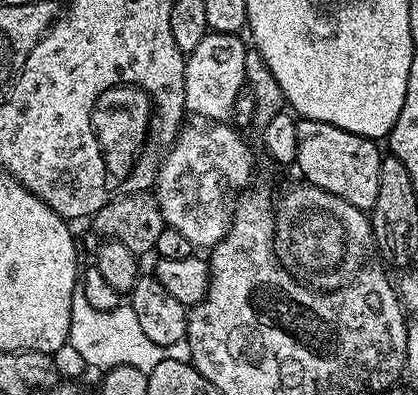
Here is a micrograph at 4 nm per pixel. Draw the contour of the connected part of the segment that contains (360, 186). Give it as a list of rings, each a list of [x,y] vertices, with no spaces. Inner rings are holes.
[[[300,120],[296,124],[297,153],[295,165],[300,169],[302,180],[316,185],[349,203],[353,207],[370,211],[377,203],[377,187],[383,157],[374,140],[356,133],[333,127],[320,121]]]

